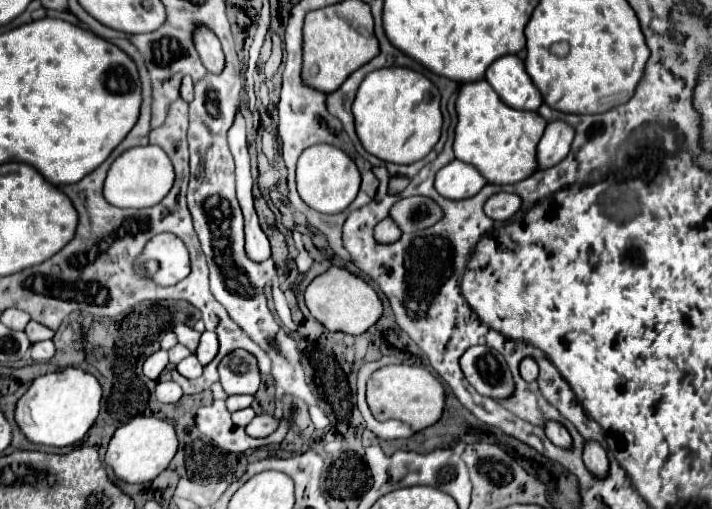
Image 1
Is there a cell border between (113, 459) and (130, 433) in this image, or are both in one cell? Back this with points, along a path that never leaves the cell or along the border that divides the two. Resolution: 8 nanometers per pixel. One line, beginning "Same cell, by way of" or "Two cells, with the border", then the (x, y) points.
Same cell, by way of (118, 463)

